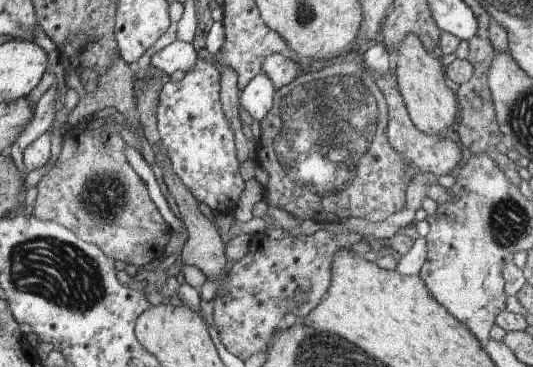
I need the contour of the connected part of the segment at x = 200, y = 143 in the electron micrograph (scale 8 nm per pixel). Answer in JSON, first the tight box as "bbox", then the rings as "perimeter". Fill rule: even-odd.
{"bbox":[157,59,244,214],"perimeter":[[[197,59],[197,63],[181,81],[168,81],[159,91],[159,105],[157,121],[161,135],[162,149],[167,151],[175,173],[180,177],[184,186],[192,193],[199,204],[207,205],[215,214],[230,212],[230,207],[236,205],[244,191],[244,179],[238,173],[238,159],[234,149],[234,135],[224,117],[220,100],[221,74],[214,65],[204,59]]]}

